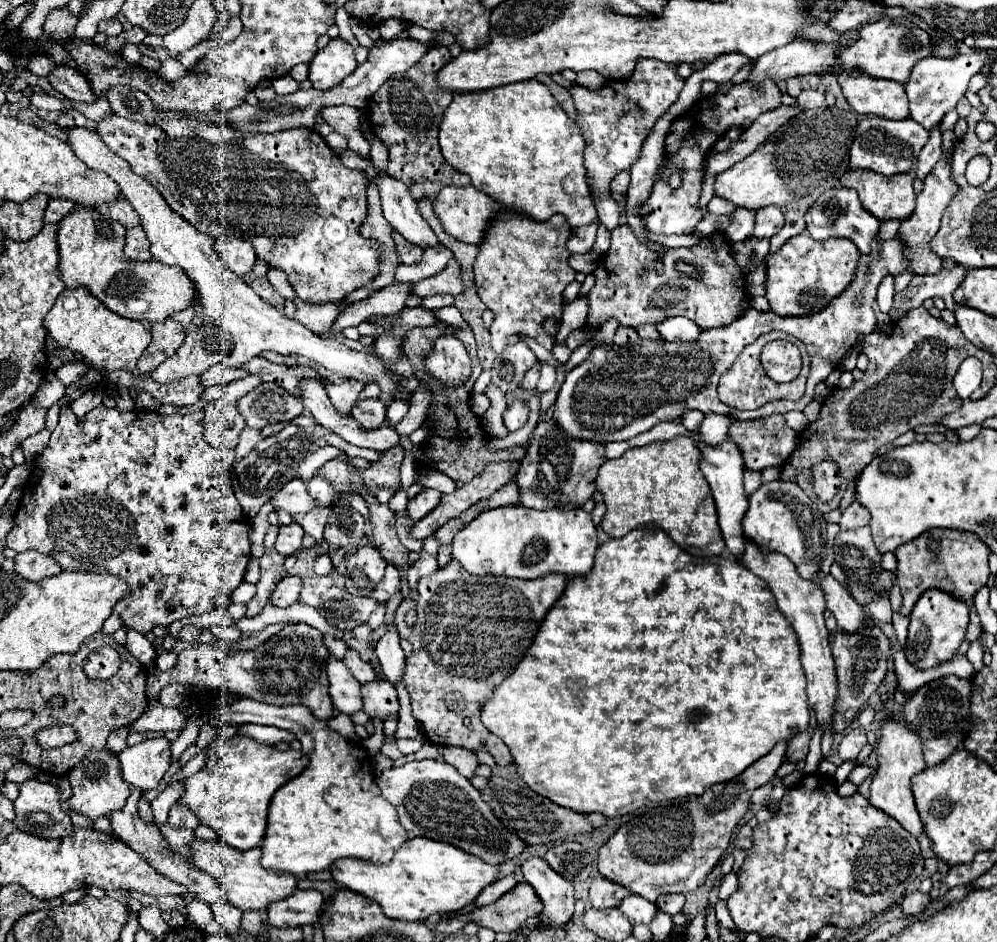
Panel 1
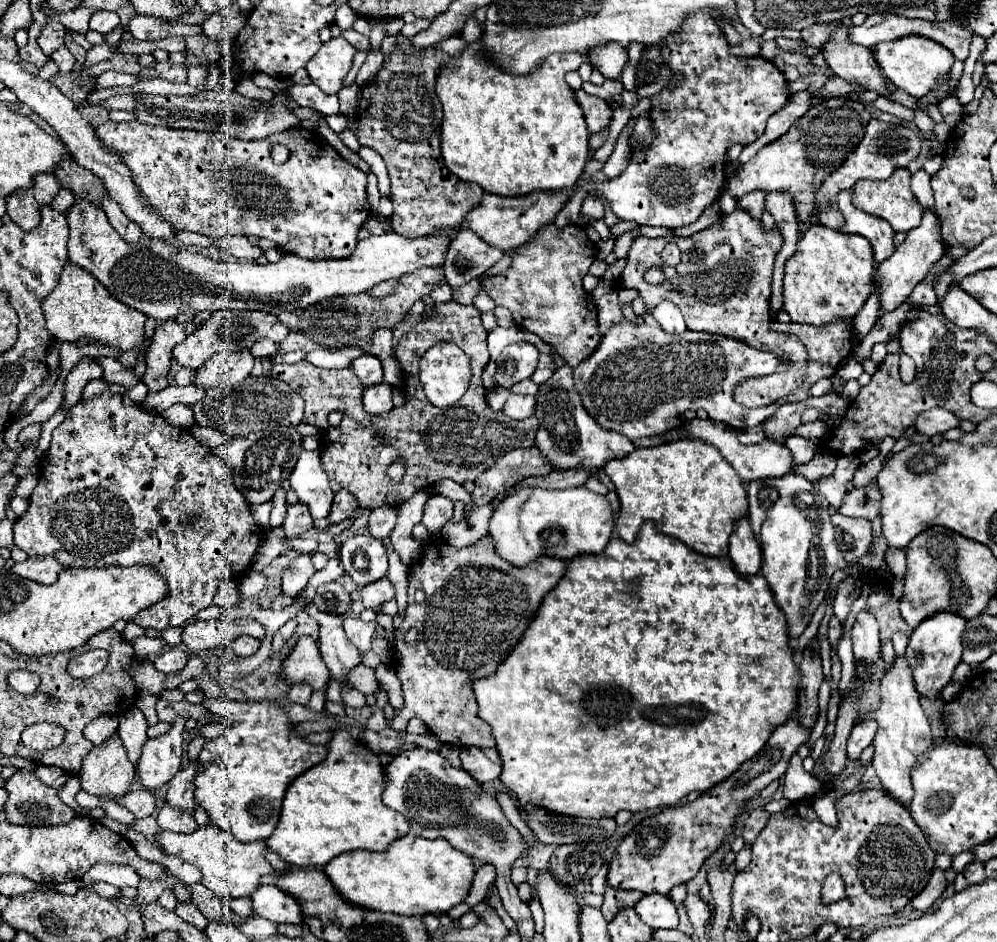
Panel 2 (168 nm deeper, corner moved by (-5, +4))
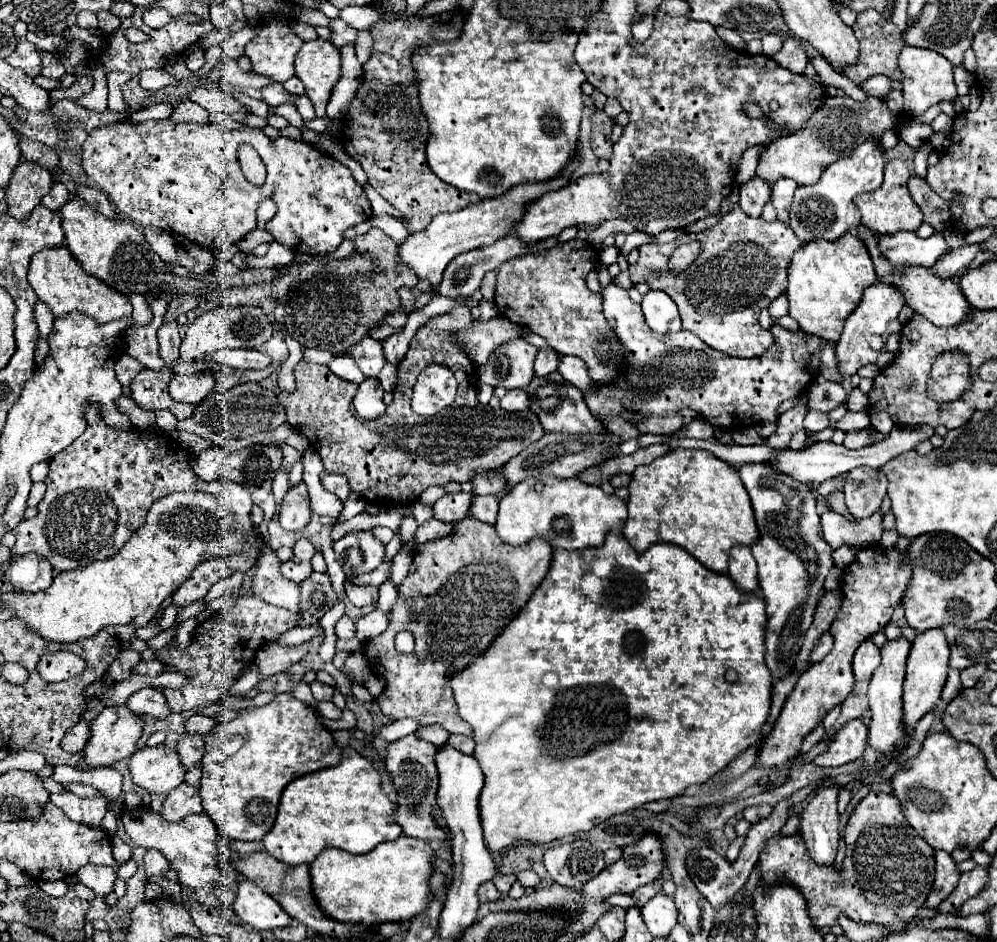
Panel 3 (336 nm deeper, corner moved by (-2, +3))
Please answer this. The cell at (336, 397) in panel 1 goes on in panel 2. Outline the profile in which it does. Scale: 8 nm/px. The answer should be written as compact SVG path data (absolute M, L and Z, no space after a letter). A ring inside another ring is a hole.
M361 355L351 363L351 371L359 377L363 387L371 387L383 381L383 367L375 355Z

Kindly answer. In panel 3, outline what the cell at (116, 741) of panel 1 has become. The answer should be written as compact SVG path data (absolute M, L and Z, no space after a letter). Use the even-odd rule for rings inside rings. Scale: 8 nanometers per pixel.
M78 722L72 730L68 730L64 740L60 742L60 748L76 754L76 752L84 750L88 738L90 738L90 724L88 722Z

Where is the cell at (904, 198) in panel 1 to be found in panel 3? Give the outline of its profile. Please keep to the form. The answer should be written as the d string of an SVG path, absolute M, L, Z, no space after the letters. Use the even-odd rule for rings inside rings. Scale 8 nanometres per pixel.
M890 160L884 166L884 182L882 182L882 186L854 198L854 204L858 206L858 210L862 214L862 224L866 228L870 228L872 232L882 234L882 236L884 234L894 234L894 232L900 232L900 230L908 230L908 232L918 230L918 226L922 224L922 210L918 208L918 204L908 194L908 188L906 188L908 178L910 178L910 172L906 168L906 162Z

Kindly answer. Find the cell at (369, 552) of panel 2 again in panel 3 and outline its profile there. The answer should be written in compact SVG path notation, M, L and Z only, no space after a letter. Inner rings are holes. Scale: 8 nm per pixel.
M350 532L334 542L334 554L346 576L376 570L384 562L384 544L370 532Z

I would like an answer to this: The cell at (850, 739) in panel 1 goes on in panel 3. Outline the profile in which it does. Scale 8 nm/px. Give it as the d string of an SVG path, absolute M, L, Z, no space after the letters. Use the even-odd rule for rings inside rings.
M850 720L832 736L826 752L814 758L814 764L828 768L858 760L864 754L866 742L868 728L862 724L862 720Z

